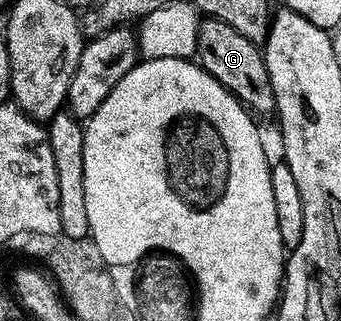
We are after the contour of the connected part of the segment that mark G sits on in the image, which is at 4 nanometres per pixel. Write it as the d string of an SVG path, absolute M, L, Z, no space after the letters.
M203 17L198 24L197 61L217 80L225 90L230 91L247 110L258 114L275 113L272 80L268 80L266 55L259 43L240 36L236 28L215 18Z

